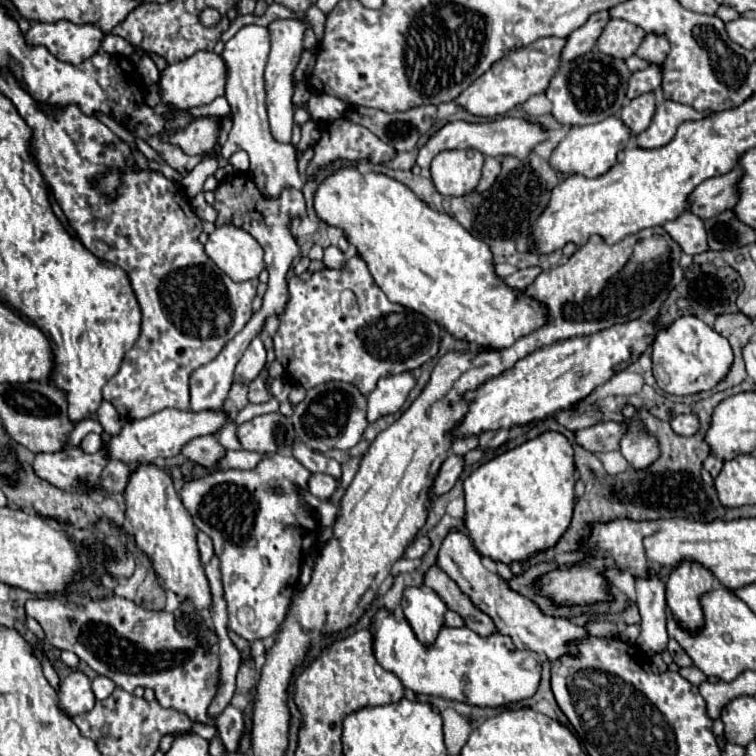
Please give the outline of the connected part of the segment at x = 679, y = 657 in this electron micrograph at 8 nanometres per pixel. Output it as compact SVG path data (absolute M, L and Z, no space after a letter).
M671 639L671 657L673 657L673 661L679 665L679 667L691 667L693 665L693 661L691 661L691 657L681 649L681 645L675 641L675 639Z

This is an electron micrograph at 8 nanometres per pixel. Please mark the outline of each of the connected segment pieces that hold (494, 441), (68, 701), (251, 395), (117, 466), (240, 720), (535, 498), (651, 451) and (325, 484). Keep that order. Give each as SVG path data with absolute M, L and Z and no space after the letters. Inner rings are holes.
M487 431L479 435L479 449L487 451L487 449L497 449L499 445L503 445L509 439L509 431Z
M75 669L67 675L67 679L61 683L61 693L59 693L59 705L63 707L63 711L71 717L91 711L93 705L97 703L93 689L91 689L91 679Z
M257 377L255 381L249 383L249 393L247 393L249 403L267 403L271 399L271 393L265 387L265 377Z
M111 459L109 465L105 467L103 475L101 475L101 491L111 493L111 491L125 491L125 483L129 479L129 471L133 471L127 463L121 463L117 459Z
M227 705L223 713L217 717L217 729L223 739L223 745L229 753L235 753L239 749L239 739L245 733L245 717L243 711L235 705Z
M555 431L541 433L475 469L463 481L463 489L465 527L477 551L509 565L555 545L573 515L573 473L573 447L565 435Z
M641 427L637 429L637 433L627 433L621 439L621 453L627 459L627 463L635 469L649 467L649 463L653 463L653 459L657 459L659 455L657 441L651 435L647 435Z
M313 473L311 477L309 477L309 483L307 483L307 489L309 489L309 493L311 495L315 495L317 499L327 499L327 497L331 497L333 495L333 491L337 489L337 485L339 485L339 481L337 479L333 479L333 477L329 477L329 475L321 475L321 473Z

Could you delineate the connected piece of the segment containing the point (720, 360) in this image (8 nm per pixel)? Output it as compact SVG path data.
M695 315L677 317L673 323L657 331L651 347L653 375L657 379L657 385L671 395L693 395L713 389L729 373L733 363L733 351L729 341L723 335L715 333Z

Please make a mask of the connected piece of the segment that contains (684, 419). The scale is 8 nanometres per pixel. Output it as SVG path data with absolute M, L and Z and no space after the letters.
M689 413L689 415L679 415L679 417L675 417L675 419L671 421L671 427L673 427L675 433L689 437L689 435L695 435L695 433L699 431L699 419L697 419L693 413Z

